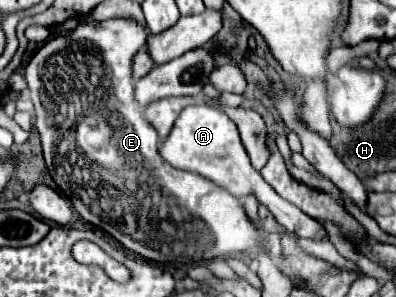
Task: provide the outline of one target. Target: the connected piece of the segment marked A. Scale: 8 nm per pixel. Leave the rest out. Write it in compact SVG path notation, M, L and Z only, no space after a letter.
M194 104L194 106L184 108L182 114L178 116L178 120L174 122L170 136L166 138L166 142L162 142L160 156L178 170L196 172L196 174L200 174L212 182L218 182L218 186L230 190L230 194L240 198L240 200L246 198L248 194L254 194L258 198L258 202L264 204L274 214L278 224L282 224L290 232L296 232L300 238L308 238L314 242L328 240L328 234L320 222L316 222L314 218L306 216L302 210L298 210L296 206L292 206L284 198L280 198L264 182L260 172L256 172L252 168L250 158L248 158L248 154L240 142L236 124L230 122L230 118L222 110L212 108L208 104Z

